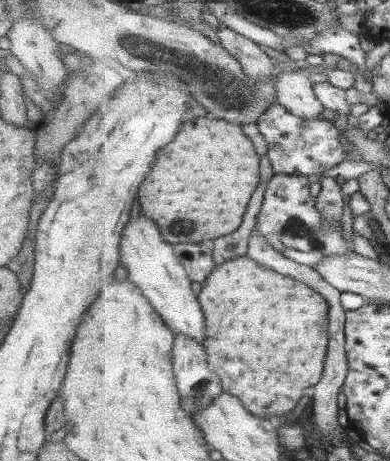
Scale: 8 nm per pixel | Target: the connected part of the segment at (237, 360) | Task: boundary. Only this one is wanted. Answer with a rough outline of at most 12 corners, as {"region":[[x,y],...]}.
{"region":[[249,256],[198,298],[222,388],[281,420],[323,379],[330,305]]}

